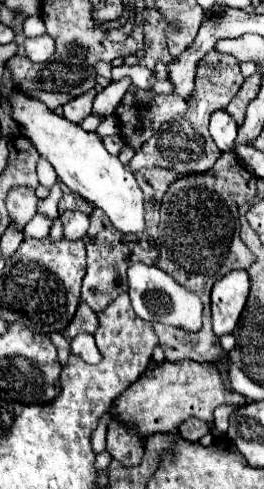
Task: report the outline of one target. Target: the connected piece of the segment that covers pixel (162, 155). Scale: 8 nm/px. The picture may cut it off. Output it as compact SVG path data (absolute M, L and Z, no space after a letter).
M211 50L203 56L203 60L197 64L197 76L195 76L195 92L189 98L191 110L185 116L177 116L171 122L165 122L161 130L143 144L141 152L137 152L131 162L129 170L137 172L141 168L165 168L173 170L181 176L185 174L203 174L213 168L215 160L221 156L221 150L217 148L215 140L209 134L209 118L215 110L221 110L221 104L227 104L235 98L243 84L243 76L239 70L239 62L229 54L219 54Z

